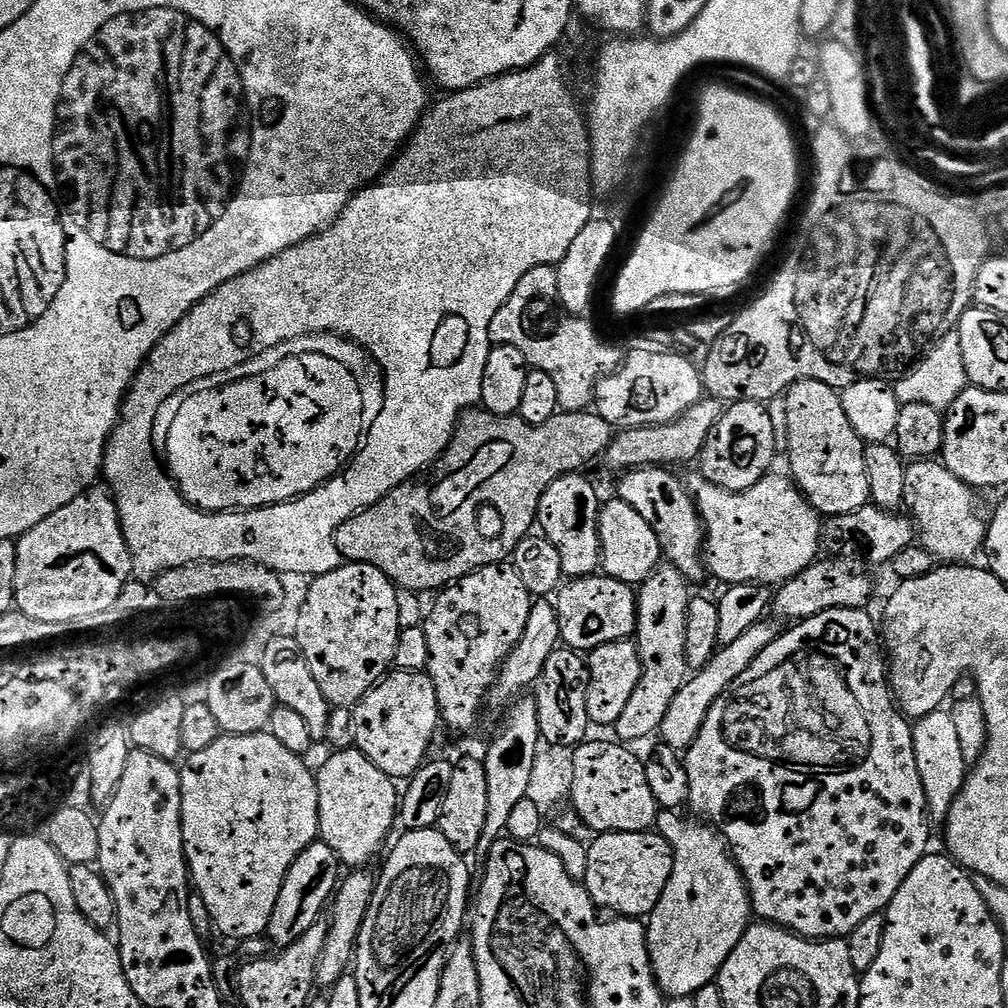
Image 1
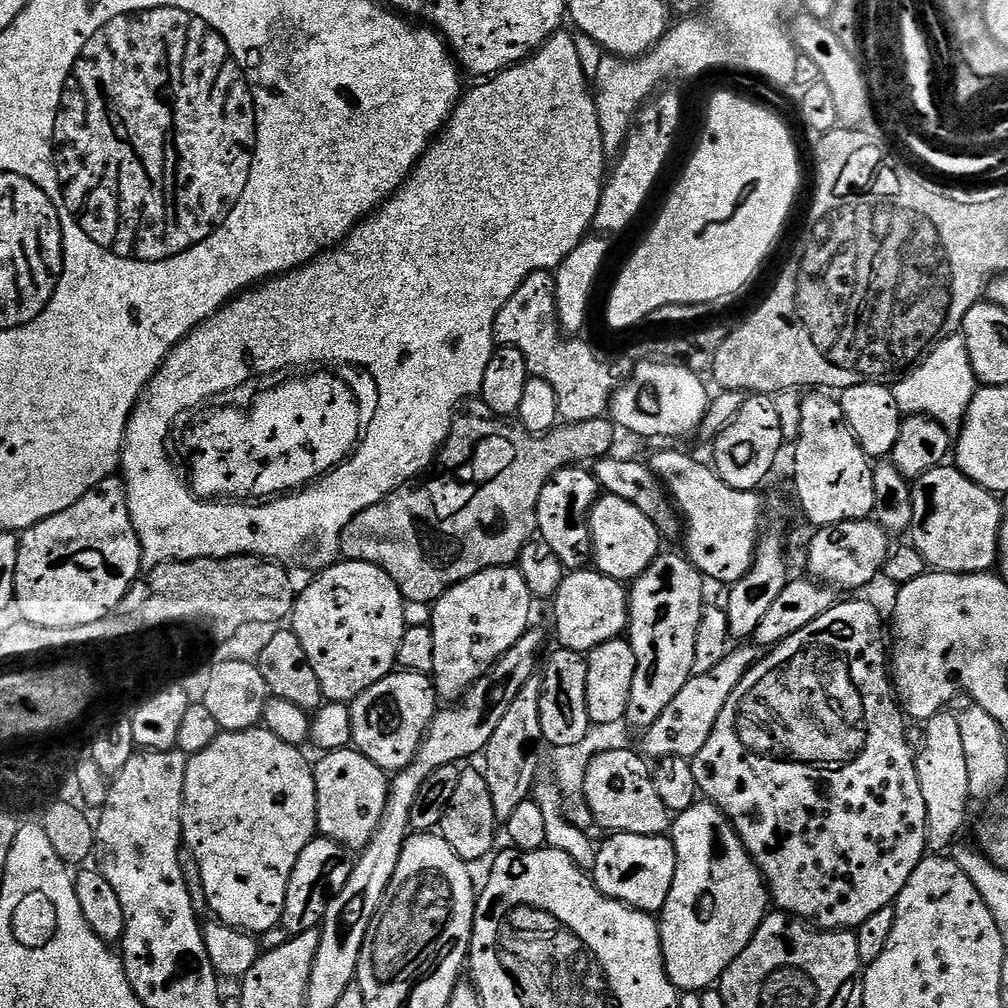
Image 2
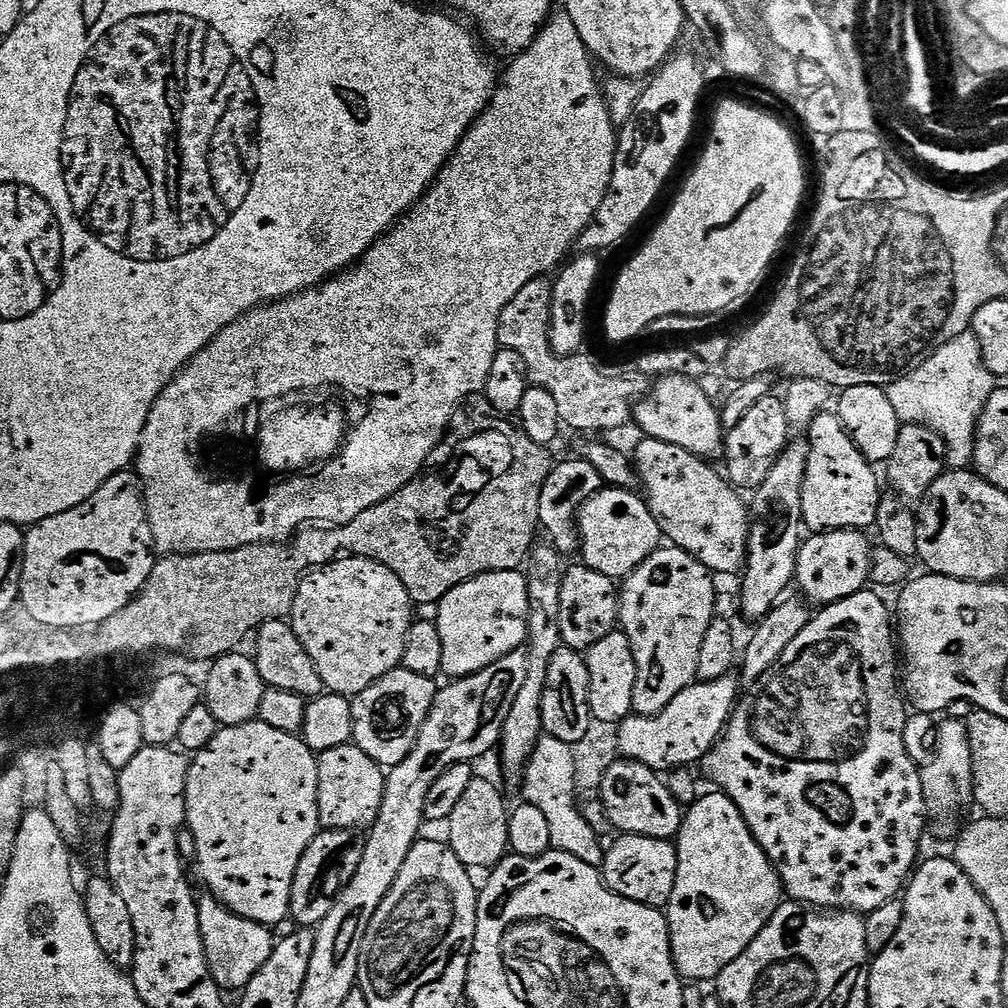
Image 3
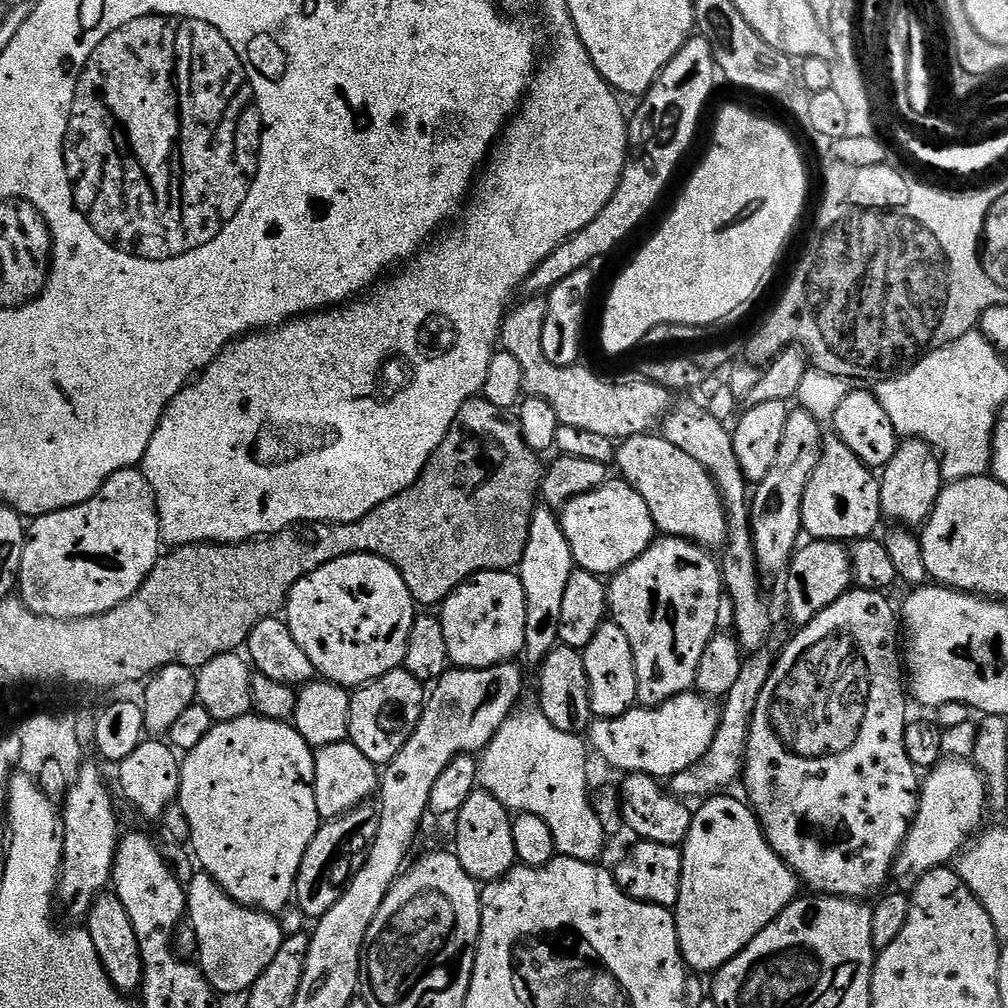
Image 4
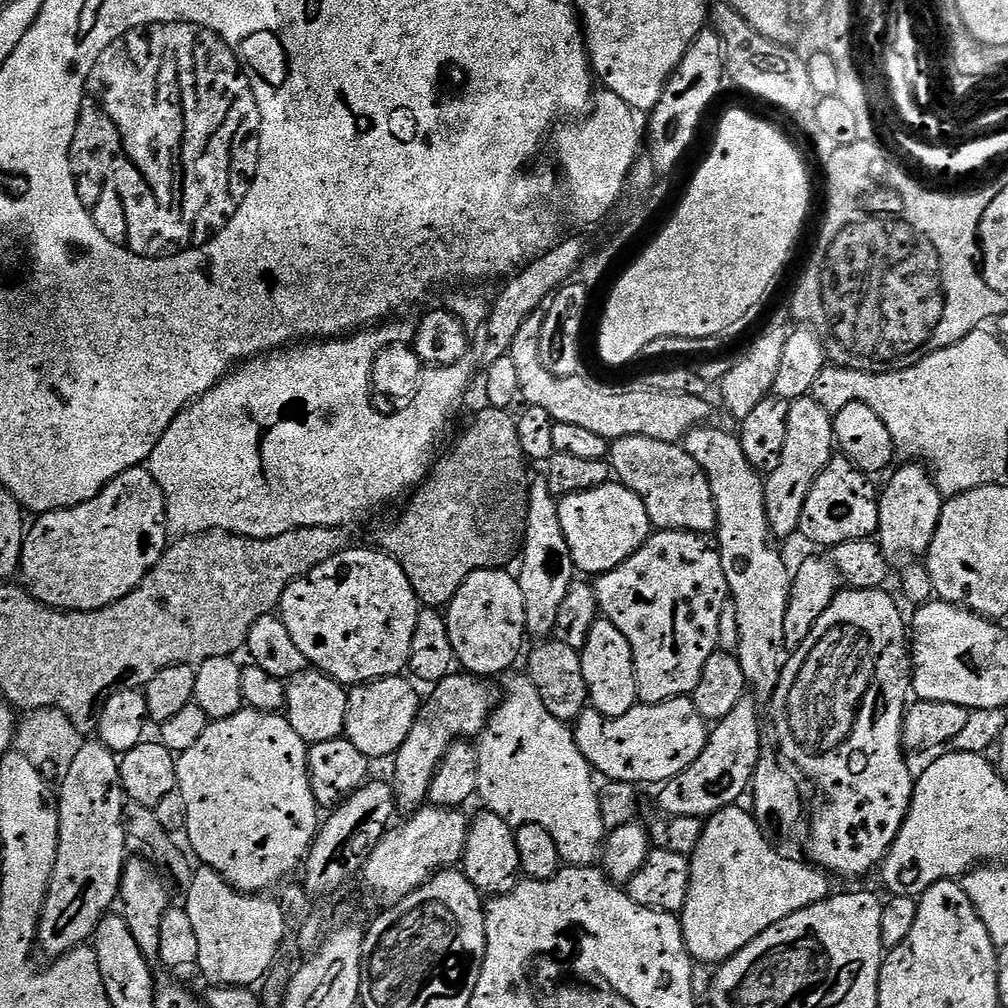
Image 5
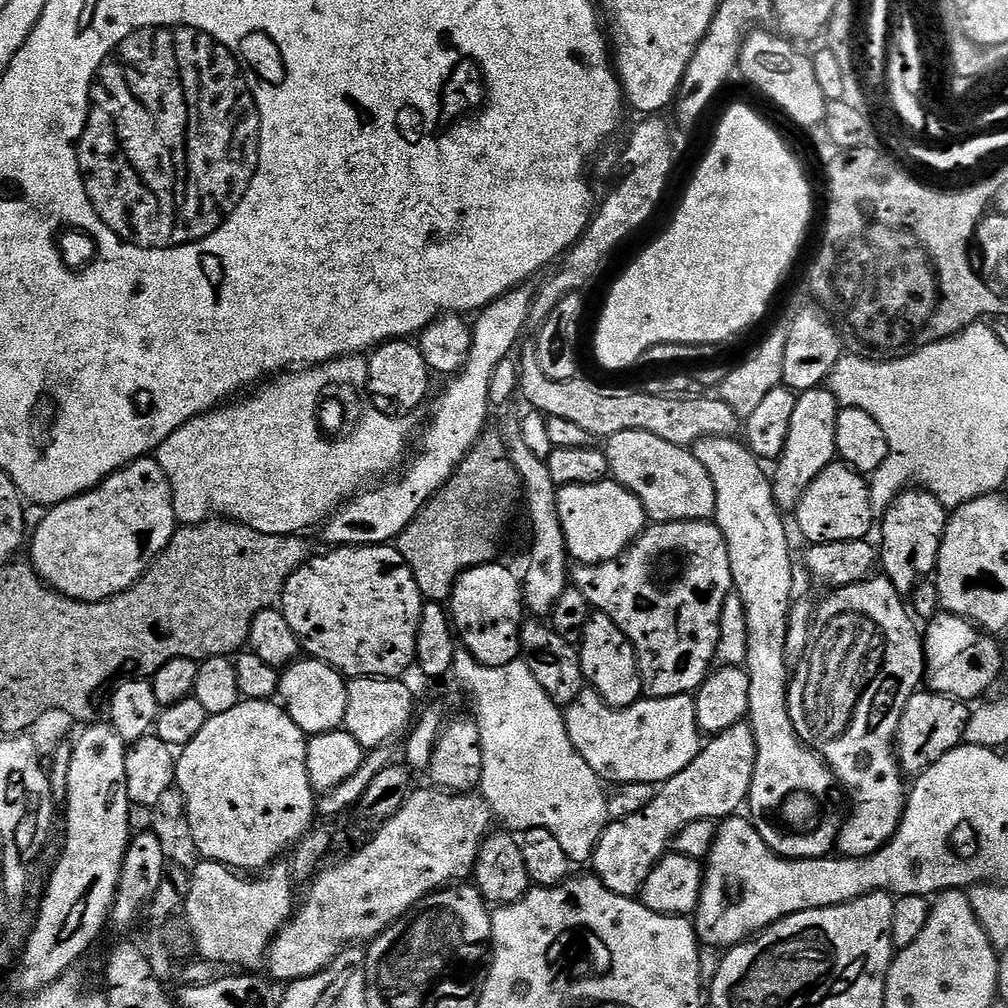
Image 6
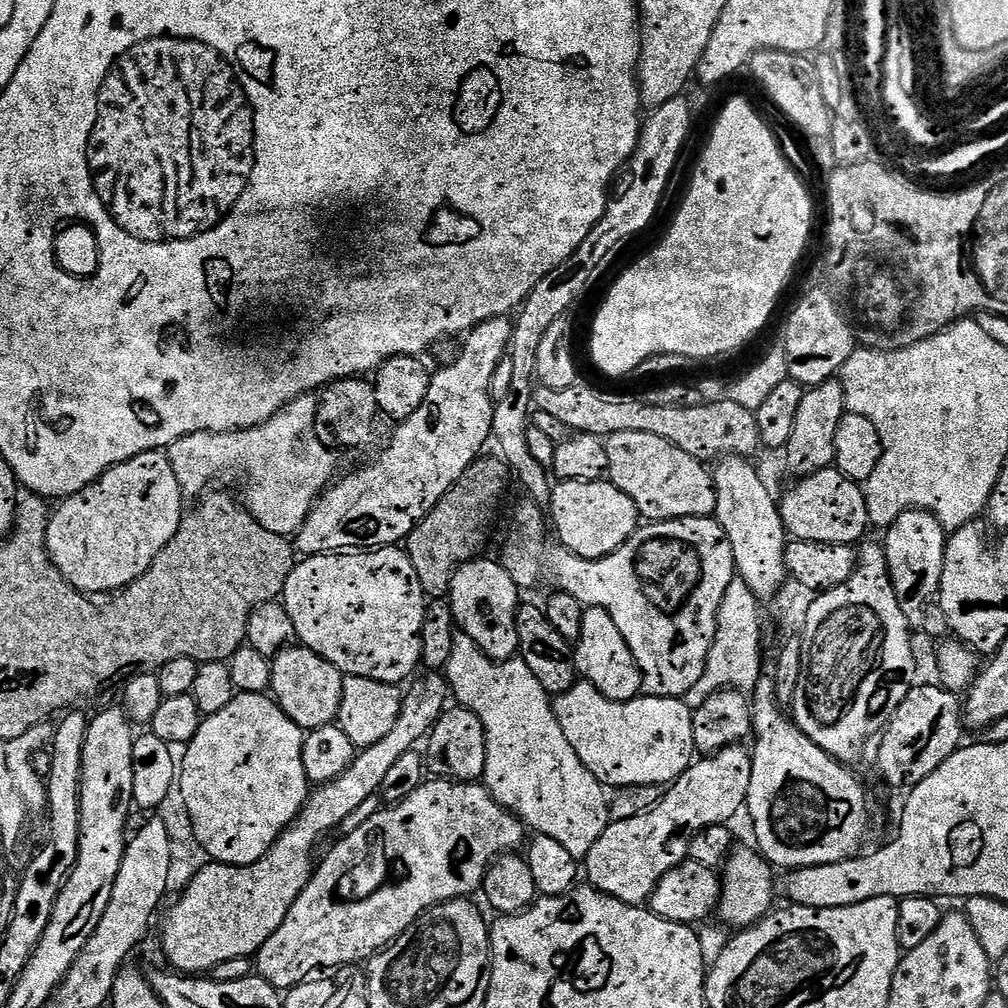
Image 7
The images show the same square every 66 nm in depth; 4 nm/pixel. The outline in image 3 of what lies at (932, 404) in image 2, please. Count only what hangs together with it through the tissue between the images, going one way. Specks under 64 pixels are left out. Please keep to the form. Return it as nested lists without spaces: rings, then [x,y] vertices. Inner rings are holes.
[[[971,330],[958,334],[942,346],[918,370],[887,385],[894,414],[904,424],[921,424],[944,440],[946,460],[953,469],[967,469],[972,464],[976,427],[990,394],[998,387],[997,377],[982,362],[982,350]]]

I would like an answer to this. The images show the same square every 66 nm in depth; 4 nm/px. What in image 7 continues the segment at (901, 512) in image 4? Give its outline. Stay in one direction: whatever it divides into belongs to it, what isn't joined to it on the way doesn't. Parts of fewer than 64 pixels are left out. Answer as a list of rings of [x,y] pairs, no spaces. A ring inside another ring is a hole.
[[[911,508],[909,512],[903,512],[883,536],[882,543],[894,594],[906,615],[910,618],[923,617],[924,607],[937,599],[939,583],[942,581],[943,556],[948,542],[946,529],[932,512]]]

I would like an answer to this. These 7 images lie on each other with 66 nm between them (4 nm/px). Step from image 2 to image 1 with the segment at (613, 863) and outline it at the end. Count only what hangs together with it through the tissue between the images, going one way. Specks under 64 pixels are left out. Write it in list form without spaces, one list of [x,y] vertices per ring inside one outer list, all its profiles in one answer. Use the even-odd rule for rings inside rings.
[[[655,830],[647,832],[602,832],[597,835],[593,844],[587,845],[587,849],[586,878],[582,883],[597,909],[609,908],[612,911],[609,913],[620,918],[648,917],[654,910],[654,906],[658,906],[658,898],[662,898],[662,890],[666,890],[666,882],[670,882],[674,858],[668,839]]]

